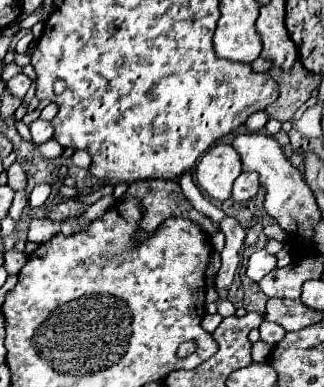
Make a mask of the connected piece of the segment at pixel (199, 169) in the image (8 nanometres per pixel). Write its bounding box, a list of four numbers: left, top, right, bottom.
[195,144,241,200]

